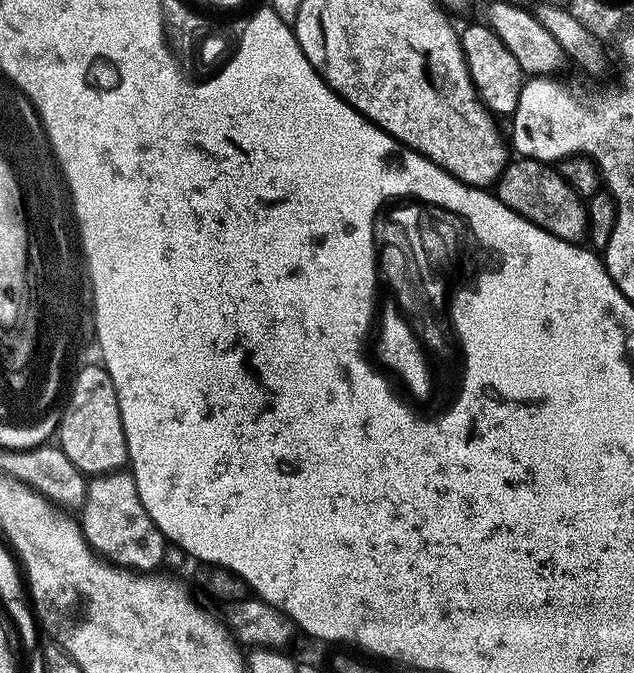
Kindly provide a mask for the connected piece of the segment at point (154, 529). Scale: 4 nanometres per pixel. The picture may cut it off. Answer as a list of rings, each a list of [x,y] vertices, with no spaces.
[[[119,472],[91,477],[87,481],[83,500],[84,513],[78,516],[78,523],[97,556],[141,574],[159,569],[156,567],[164,560],[166,541],[158,526],[154,526],[150,514],[146,514],[146,506],[142,506],[138,498],[131,475]]]

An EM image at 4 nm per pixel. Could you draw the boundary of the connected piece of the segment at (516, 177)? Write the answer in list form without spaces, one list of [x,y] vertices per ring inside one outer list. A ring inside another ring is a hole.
[[[509,159],[504,173],[494,185],[495,196],[522,218],[571,244],[579,244],[588,235],[588,210],[585,201],[571,189],[557,169],[543,160]]]

